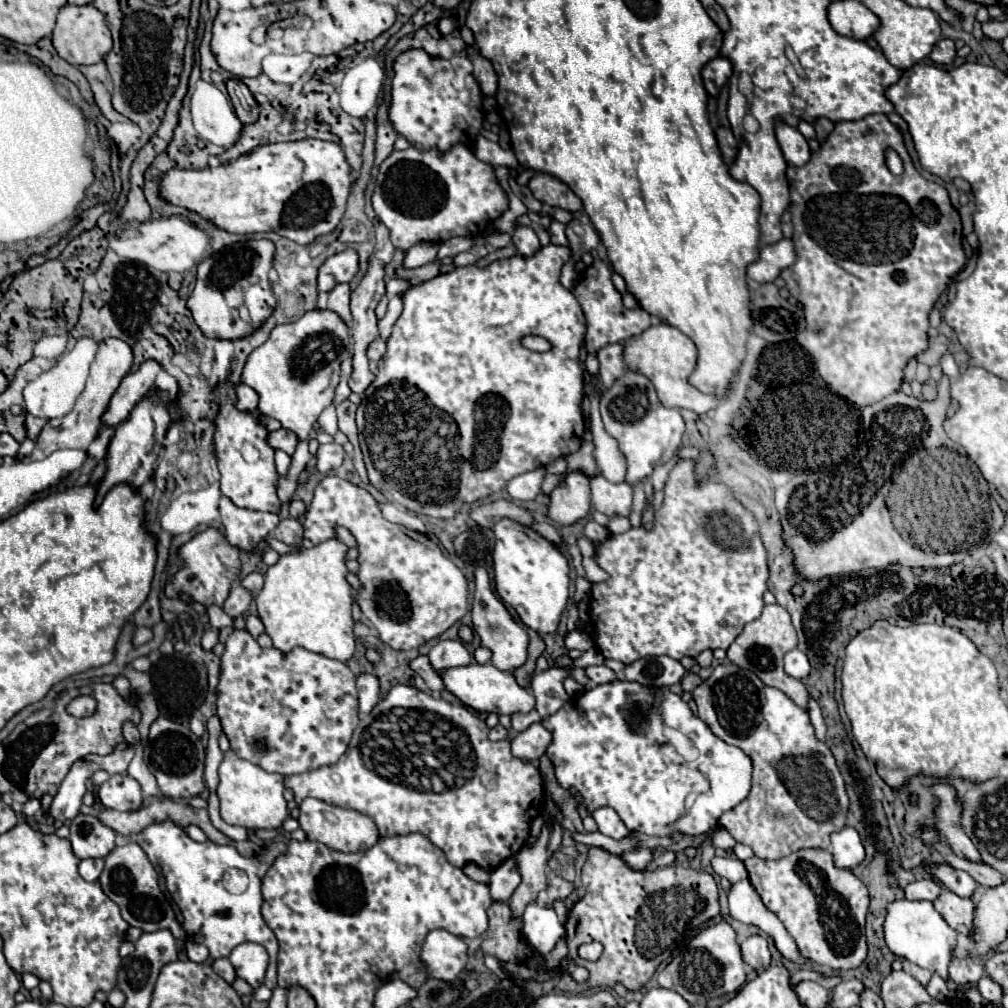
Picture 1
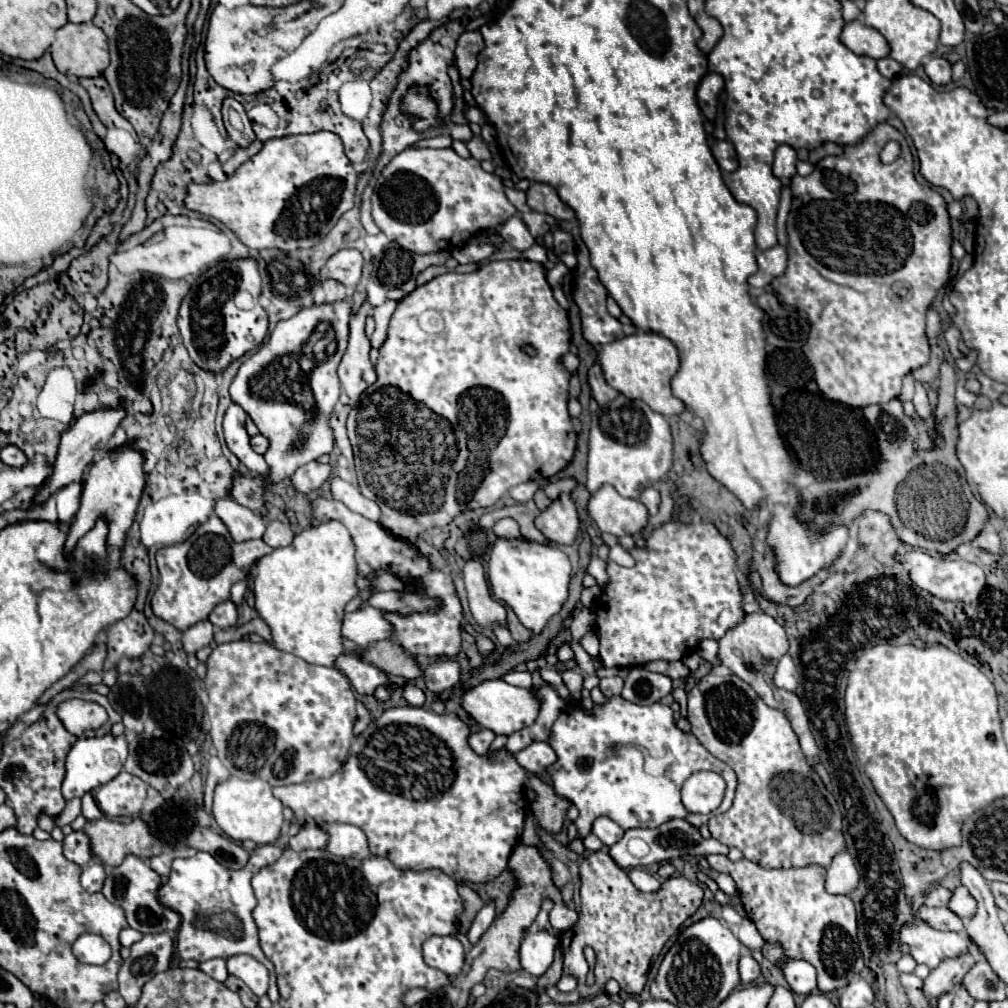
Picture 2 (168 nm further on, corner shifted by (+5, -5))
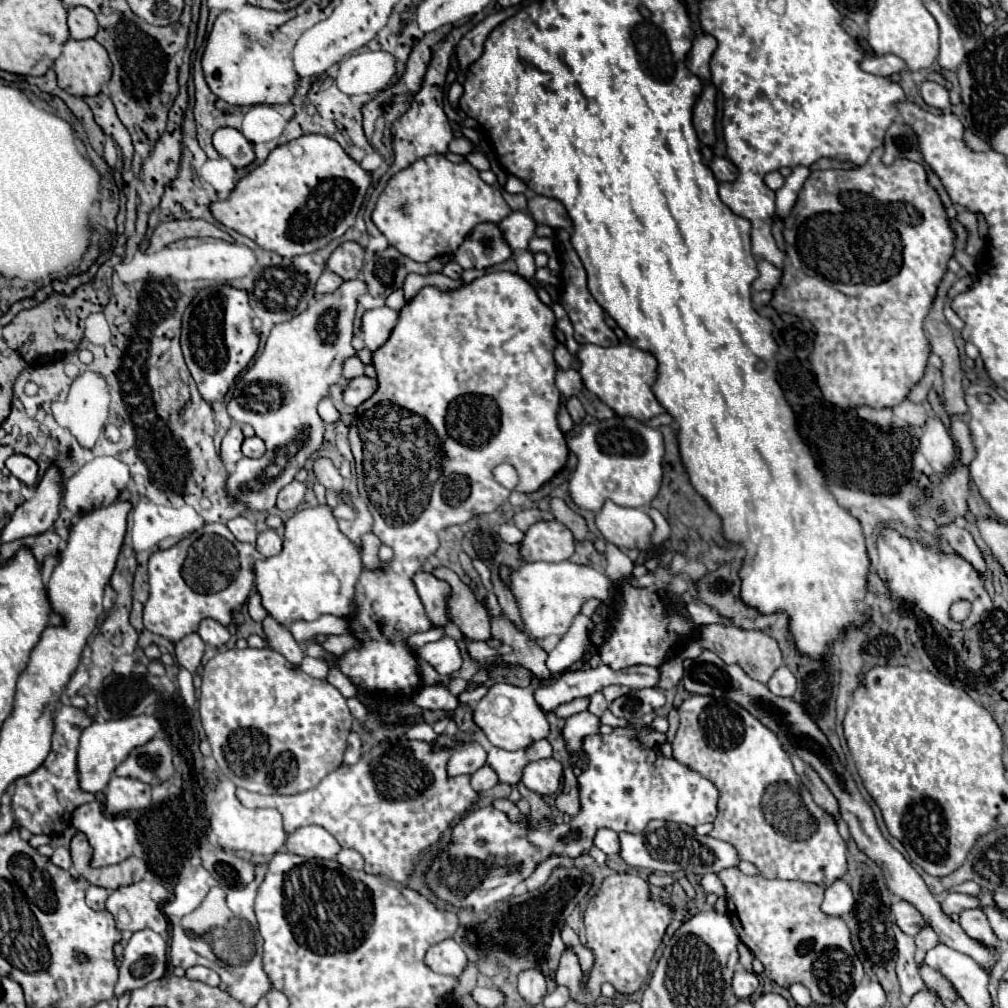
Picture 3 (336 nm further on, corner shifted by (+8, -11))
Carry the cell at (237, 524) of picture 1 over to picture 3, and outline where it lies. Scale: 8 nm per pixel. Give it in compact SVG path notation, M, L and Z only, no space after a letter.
M243 515L231 519L231 521L227 523L227 527L229 527L229 531L235 535L237 541L245 541L245 543L251 543L251 545L253 545L255 539L257 539L255 523L253 523L251 519L243 517Z

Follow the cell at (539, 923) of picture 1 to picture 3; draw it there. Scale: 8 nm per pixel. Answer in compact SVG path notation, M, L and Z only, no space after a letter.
M525 969L519 973L519 993L527 1003L539 1005L545 991L545 975L541 975L541 971Z

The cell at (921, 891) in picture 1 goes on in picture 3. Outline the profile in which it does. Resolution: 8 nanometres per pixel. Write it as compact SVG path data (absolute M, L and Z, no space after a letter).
M949 893L949 895L941 901L941 909L945 911L945 915L961 913L963 909L971 909L971 907L979 907L979 901L977 901L975 897L963 895L963 893Z

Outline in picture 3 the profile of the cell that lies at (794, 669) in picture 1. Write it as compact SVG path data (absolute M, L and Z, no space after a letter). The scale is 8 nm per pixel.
M781 665L769 679L767 687L769 687L769 691L773 691L779 697L793 697L795 689L797 689L797 681L795 681L795 675L785 665Z

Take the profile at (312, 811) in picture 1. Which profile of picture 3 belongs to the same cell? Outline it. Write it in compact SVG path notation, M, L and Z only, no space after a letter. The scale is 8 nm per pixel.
M341 849L335 859L337 859L343 867L349 867L349 869L363 869L363 859L361 859L361 853L359 853L359 851Z

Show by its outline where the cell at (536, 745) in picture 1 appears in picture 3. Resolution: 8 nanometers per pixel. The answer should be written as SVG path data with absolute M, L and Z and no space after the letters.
M549 757L549 759L531 761L529 765L525 765L521 781L527 789L531 789L535 793L551 795L551 793L557 791L561 775L563 775L561 763L555 761L553 757Z

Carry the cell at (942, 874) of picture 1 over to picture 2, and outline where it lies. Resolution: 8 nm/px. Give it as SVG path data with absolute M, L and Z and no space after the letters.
M958 887L954 889L954 895L952 895L952 901L948 905L960 919L964 917L974 917L976 913L976 899L968 893L968 889L964 887Z

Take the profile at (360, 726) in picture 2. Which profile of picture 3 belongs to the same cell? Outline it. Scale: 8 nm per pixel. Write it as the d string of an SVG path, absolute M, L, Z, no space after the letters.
M351 731L349 739L347 739L347 751L345 751L343 763L345 765L353 765L353 763L357 763L359 755L361 755L361 735L355 733L355 731Z

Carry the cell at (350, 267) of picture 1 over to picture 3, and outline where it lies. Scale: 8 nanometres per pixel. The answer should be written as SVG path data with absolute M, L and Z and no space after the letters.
M345 241L341 243L331 257L327 259L327 271L337 273L343 281L351 281L357 277L357 271L363 265L363 247L353 243L353 241Z

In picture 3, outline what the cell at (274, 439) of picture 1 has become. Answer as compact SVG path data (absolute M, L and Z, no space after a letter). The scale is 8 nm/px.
M249 437L243 441L241 451L245 457L261 457L265 453L265 443L259 437Z

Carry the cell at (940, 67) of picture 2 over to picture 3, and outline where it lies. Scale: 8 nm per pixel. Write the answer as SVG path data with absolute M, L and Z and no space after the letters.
M925 81L921 85L921 95L925 99L927 105L931 107L937 107L937 109L949 109L951 103L949 103L949 93L943 85L939 83L933 83L933 81Z

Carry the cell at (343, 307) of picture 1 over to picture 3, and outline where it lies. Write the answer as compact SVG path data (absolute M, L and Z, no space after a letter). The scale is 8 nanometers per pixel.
M323 271L323 275L321 275L319 281L317 281L315 291L321 293L321 295L327 295L327 293L337 291L337 287L341 287L341 283L343 283L343 279L341 279L339 275L335 275L335 273L331 273L331 271Z

